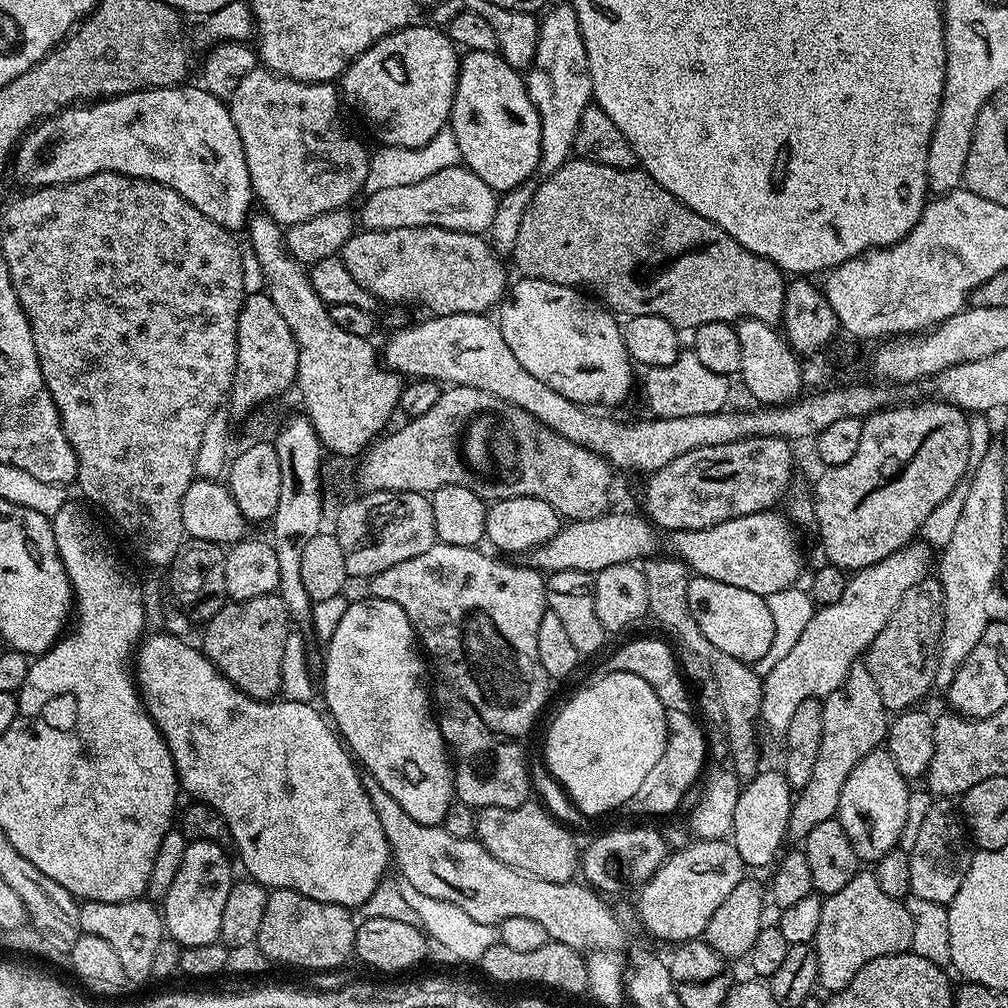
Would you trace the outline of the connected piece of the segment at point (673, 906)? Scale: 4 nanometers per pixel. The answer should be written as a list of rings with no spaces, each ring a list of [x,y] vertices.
[[[728,840],[689,842],[684,849],[673,851],[662,867],[639,889],[640,920],[644,923],[645,930],[660,940],[683,942],[703,937],[714,910],[718,910],[718,906],[722,906],[722,902],[726,902],[726,897],[734,891],[734,886],[738,886],[738,882],[745,879],[746,866],[738,850]]]

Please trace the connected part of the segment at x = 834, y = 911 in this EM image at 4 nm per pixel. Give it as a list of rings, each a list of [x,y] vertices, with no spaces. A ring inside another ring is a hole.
[[[861,870],[857,872],[854,878],[850,878],[850,882],[842,890],[838,890],[838,894],[830,894],[823,897],[824,905],[822,906],[822,919],[818,922],[818,934],[814,941],[814,947],[818,954],[818,974],[820,975],[818,984],[821,989],[825,988],[825,993],[831,994],[842,990],[854,978],[854,974],[858,974],[858,970],[862,970],[862,966],[866,966],[866,962],[874,962],[874,958],[882,958],[883,956],[893,956],[899,952],[906,952],[911,949],[912,939],[914,938],[914,922],[908,913],[904,900],[895,900],[890,898],[890,894],[885,894],[878,886],[878,878],[875,871]]]

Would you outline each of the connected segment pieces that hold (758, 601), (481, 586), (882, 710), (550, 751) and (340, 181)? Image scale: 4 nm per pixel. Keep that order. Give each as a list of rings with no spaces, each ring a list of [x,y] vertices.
[[[693,575],[689,582],[689,604],[702,634],[723,653],[752,666],[770,650],[775,630],[765,597],[750,594],[750,590],[738,590],[738,586],[726,586],[726,582]]]
[[[437,542],[434,546],[430,546],[430,550],[426,550],[426,554],[418,554],[418,558],[406,558],[406,562],[398,562],[398,566],[390,566],[390,570],[382,570],[382,574],[371,577],[367,584],[372,591],[369,593],[375,599],[394,602],[394,606],[402,606],[402,610],[406,610],[406,618],[410,618],[412,629],[416,632],[419,643],[430,661],[431,671],[433,673],[436,671],[440,675],[440,681],[437,684],[435,681],[434,684],[434,708],[438,713],[440,732],[444,736],[444,742],[454,757],[455,799],[461,804],[469,804],[473,810],[490,806],[517,808],[530,796],[530,764],[529,761],[524,761],[524,739],[527,738],[536,715],[543,710],[544,703],[548,700],[548,684],[550,685],[546,670],[542,670],[542,662],[538,662],[538,622],[542,622],[542,614],[546,611],[545,577],[531,566],[522,568],[518,564],[506,564],[502,561],[505,559],[497,558],[495,555],[487,556],[480,551],[479,547],[450,546]]]
[[[857,662],[846,674],[842,686],[822,700],[822,746],[818,746],[818,759],[814,762],[814,771],[810,782],[799,789],[792,801],[792,813],[788,823],[788,836],[802,842],[821,822],[833,819],[839,813],[842,786],[846,778],[866,754],[877,751],[888,739],[890,713],[874,686],[867,663]]]
[[[608,672],[584,688],[556,717],[544,740],[543,763],[564,787],[581,817],[631,805],[638,786],[654,770],[668,737],[666,709],[638,674]]]
[[[258,66],[238,82],[238,90],[227,97],[226,103],[234,130],[238,130],[238,138],[242,138],[255,199],[277,224],[287,226],[306,222],[306,218],[318,218],[318,214],[348,208],[351,200],[364,192],[370,148],[344,125],[340,117],[342,96],[335,83],[307,84]]]

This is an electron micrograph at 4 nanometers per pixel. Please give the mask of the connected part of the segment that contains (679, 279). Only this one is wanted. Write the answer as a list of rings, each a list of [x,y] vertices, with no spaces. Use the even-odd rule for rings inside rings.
[[[570,158],[563,164],[559,170],[543,177],[544,181],[539,185],[535,185],[532,201],[530,206],[526,206],[526,215],[522,217],[522,226],[518,226],[518,242],[514,242],[512,251],[510,253],[511,259],[516,259],[516,268],[520,271],[521,277],[530,280],[545,280],[546,282],[554,282],[558,286],[566,286],[567,288],[574,288],[583,290],[585,293],[591,294],[599,303],[607,306],[613,313],[621,314],[625,317],[630,316],[645,316],[646,314],[654,314],[658,318],[666,318],[666,322],[670,322],[678,330],[695,330],[698,326],[702,326],[706,322],[739,322],[741,320],[758,319],[766,324],[773,326],[781,323],[784,315],[784,290],[786,287],[785,273],[781,272],[775,264],[770,263],[766,258],[762,258],[758,254],[754,254],[750,250],[746,250],[734,238],[730,238],[730,234],[726,234],[726,230],[722,230],[722,226],[718,226],[714,222],[710,222],[706,218],[702,218],[702,214],[698,214],[694,210],[690,210],[690,206],[686,206],[678,198],[674,198],[674,194],[670,194],[670,190],[666,190],[653,176],[649,176],[647,172],[641,170],[639,167],[634,168],[611,168],[605,164],[596,164],[593,160],[585,160],[583,158]]]

